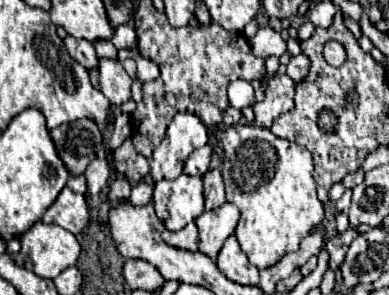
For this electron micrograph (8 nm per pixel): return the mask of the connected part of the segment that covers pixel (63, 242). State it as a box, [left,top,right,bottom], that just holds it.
[22,223,80,279]

